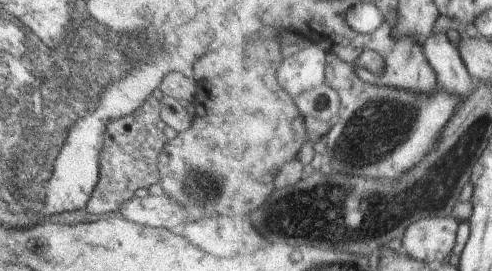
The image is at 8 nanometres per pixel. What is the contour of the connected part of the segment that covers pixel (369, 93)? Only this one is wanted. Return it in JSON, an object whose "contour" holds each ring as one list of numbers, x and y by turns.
{"contour":[[327,53,326,84,340,95,341,105,337,123,324,136,326,150,330,150,330,164,336,173,351,177,396,180,408,170,418,166,425,157,432,154,441,141,443,130,456,114,461,98,449,93,438,82,435,95,425,95,420,91,409,91,390,85,374,85,362,80,351,63,343,61,336,53]]}

